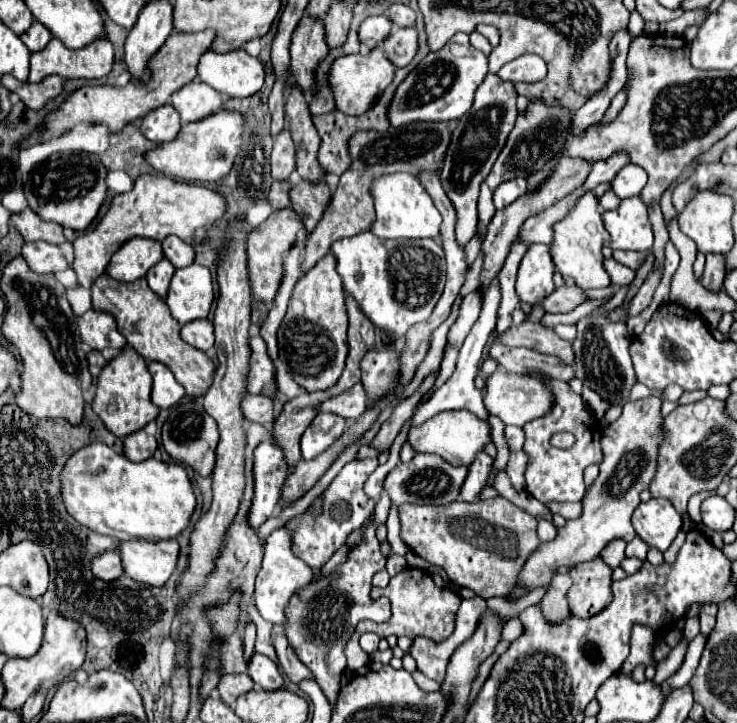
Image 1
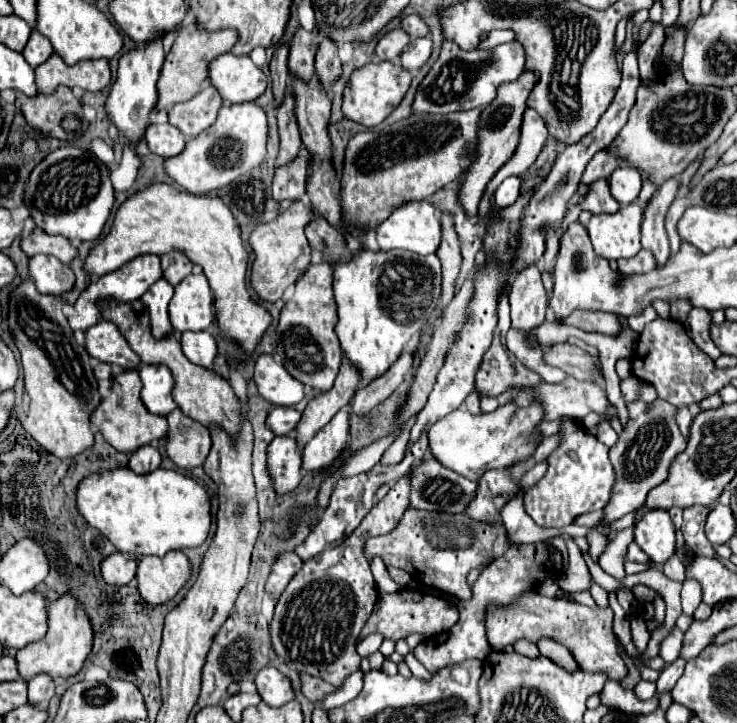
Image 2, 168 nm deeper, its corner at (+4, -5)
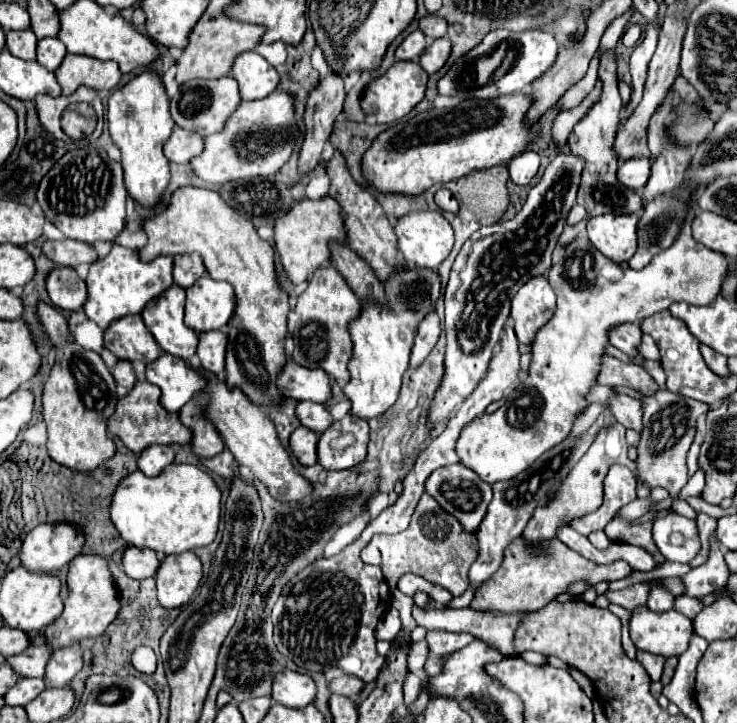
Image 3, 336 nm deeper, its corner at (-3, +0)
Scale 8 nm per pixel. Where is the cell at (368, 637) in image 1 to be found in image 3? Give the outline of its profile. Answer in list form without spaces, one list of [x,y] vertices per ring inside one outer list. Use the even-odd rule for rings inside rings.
[[[390,609],[390,611],[380,619],[380,623],[378,623],[376,639],[378,639],[378,641],[380,641],[380,639],[388,639],[388,641],[392,641],[392,639],[398,635],[400,627],[402,627],[402,623],[400,623],[400,615],[398,615],[398,611],[396,611],[396,609]]]

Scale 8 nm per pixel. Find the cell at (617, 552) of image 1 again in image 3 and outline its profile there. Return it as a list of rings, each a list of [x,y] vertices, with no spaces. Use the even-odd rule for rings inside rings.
[[[638,651],[638,661],[644,665],[652,681],[660,681],[662,677],[662,667],[664,667],[664,657],[656,657],[646,651]]]

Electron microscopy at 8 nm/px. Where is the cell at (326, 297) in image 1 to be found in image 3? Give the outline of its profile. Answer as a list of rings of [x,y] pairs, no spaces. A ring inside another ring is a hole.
[[[334,267],[318,269],[310,279],[308,289],[298,297],[294,311],[300,319],[292,329],[292,361],[310,369],[322,367],[332,379],[348,381],[348,359],[352,357],[352,339],[348,339],[348,323],[356,319],[356,315],[360,315],[360,301],[348,287],[344,277]]]

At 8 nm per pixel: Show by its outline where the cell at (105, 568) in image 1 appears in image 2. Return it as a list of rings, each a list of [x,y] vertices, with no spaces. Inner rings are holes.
[[[115,552],[109,558],[101,562],[101,576],[107,584],[113,586],[125,586],[135,578],[137,570],[137,558],[131,558],[129,554]]]

